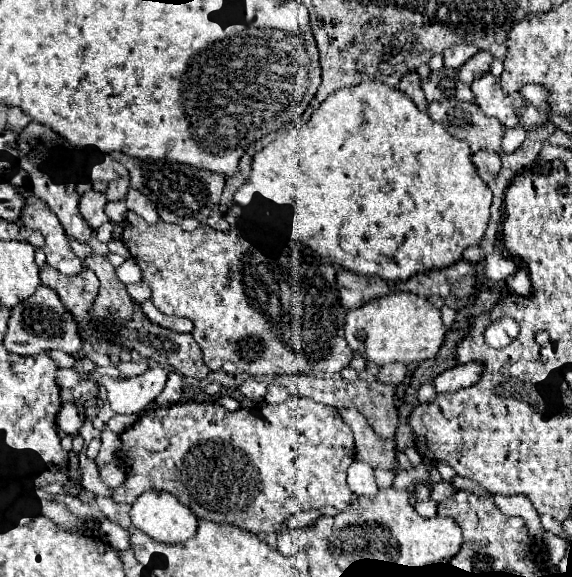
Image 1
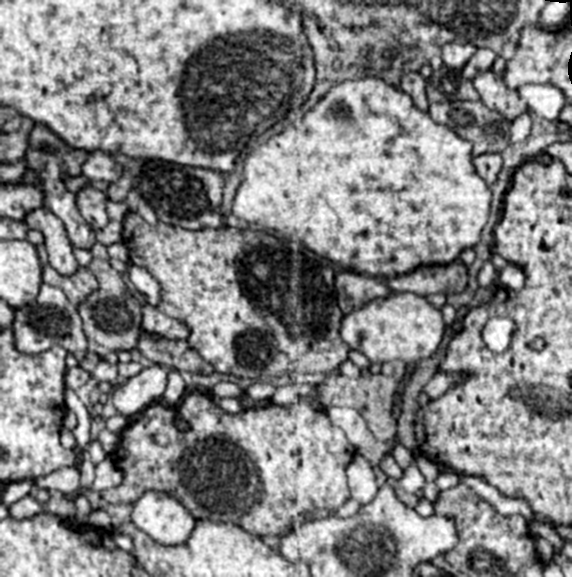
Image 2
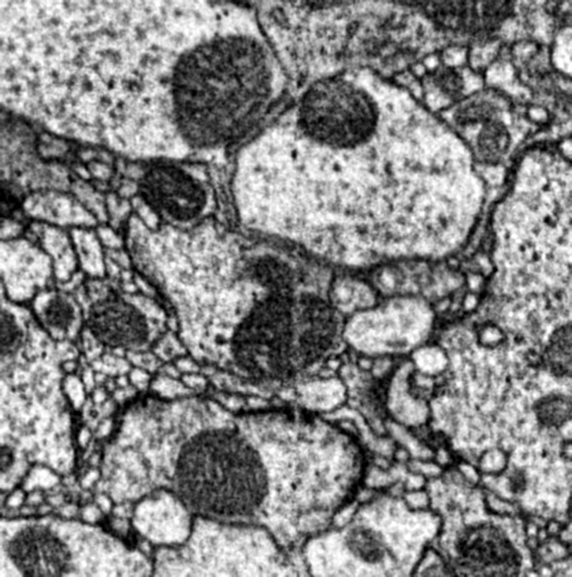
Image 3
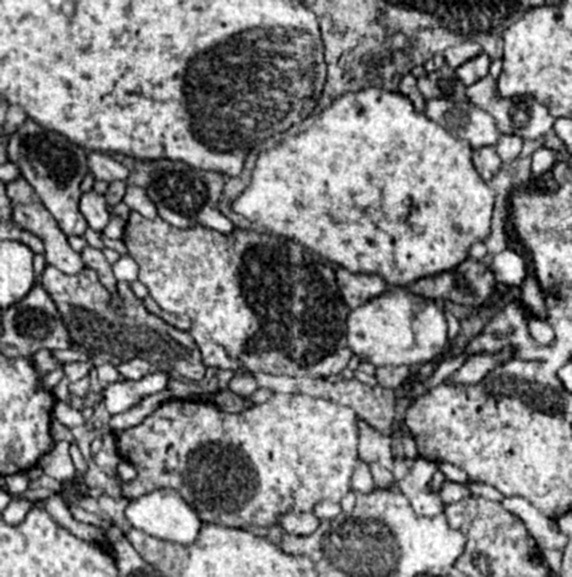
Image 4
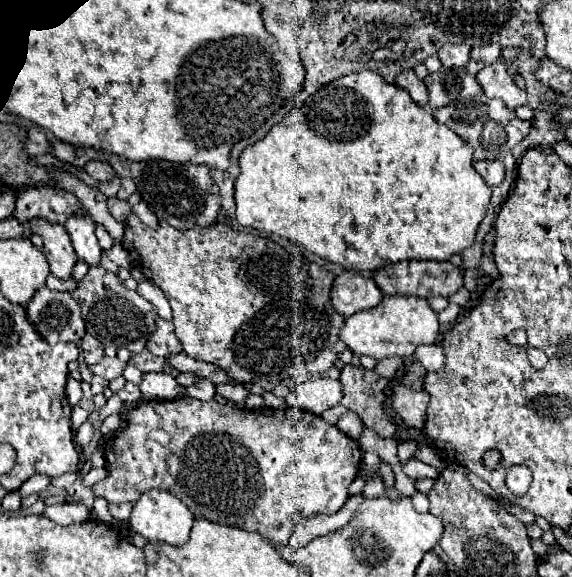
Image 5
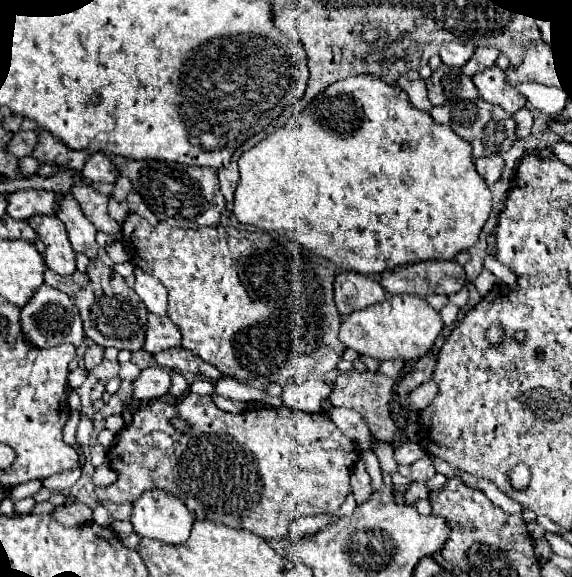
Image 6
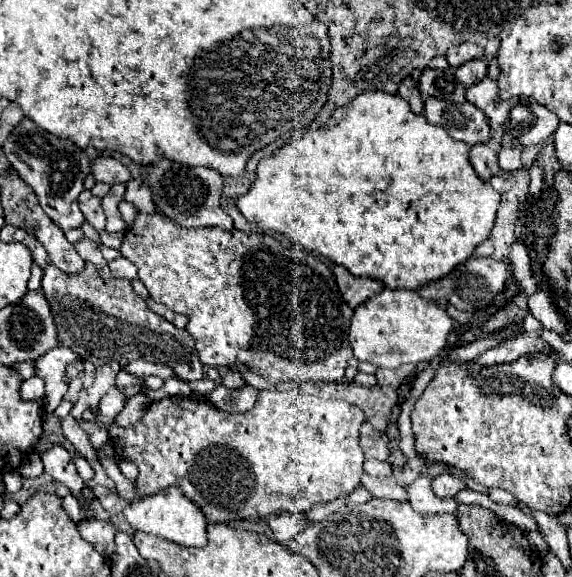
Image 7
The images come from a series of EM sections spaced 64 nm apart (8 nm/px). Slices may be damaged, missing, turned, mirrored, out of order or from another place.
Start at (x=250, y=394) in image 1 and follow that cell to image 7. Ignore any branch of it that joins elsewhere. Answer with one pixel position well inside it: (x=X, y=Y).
(x=234, y=381)

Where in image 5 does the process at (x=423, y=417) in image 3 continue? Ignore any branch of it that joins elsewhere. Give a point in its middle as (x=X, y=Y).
(x=412, y=406)

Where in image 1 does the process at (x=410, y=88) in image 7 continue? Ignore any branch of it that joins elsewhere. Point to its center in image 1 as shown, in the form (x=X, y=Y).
(x=411, y=85)

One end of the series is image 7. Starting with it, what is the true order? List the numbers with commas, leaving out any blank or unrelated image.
7, 4, 1, 2, 6, 5, 3

